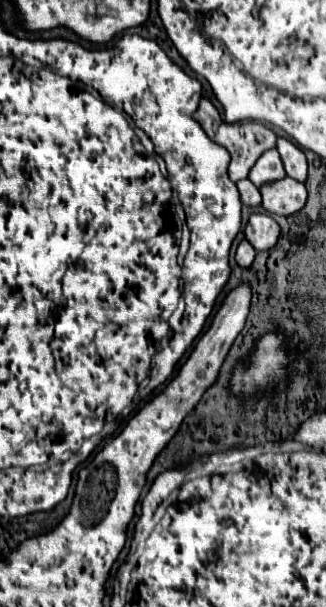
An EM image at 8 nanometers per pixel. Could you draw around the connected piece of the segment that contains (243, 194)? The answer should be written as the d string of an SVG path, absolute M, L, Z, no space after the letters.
M248 178L238 180L238 182L236 182L236 186L238 186L240 198L242 198L242 202L244 202L244 204L250 204L250 206L260 204L260 192L258 192L258 188L256 188Z

